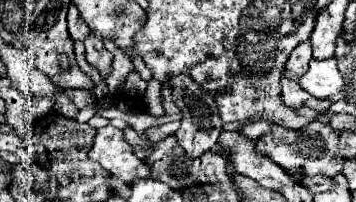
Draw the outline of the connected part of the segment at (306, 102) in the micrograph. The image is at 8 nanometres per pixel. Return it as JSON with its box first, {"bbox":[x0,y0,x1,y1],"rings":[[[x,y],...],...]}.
{"bbox":[281,72,329,112],"rings":[[[285,72],[281,74],[281,100],[287,108],[291,110],[297,110],[297,108],[313,108],[317,112],[325,112],[329,108],[329,102],[327,100],[317,100],[317,98],[311,98],[305,90],[299,90],[299,84],[295,84],[293,80],[289,80],[285,76]]]}

